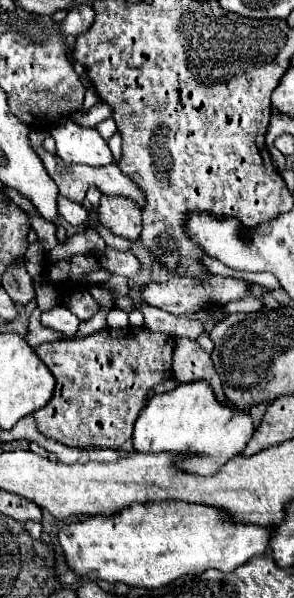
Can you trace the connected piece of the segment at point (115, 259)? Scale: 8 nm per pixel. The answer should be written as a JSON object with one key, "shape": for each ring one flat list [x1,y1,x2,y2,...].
{"shape":[[109,246,99,252,98,260,101,268,107,270,109,274,121,274,121,276,131,278,131,276,137,276,141,270,137,258,131,252,123,252]]}

